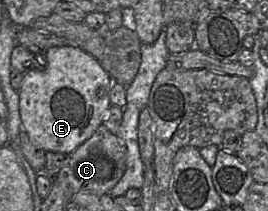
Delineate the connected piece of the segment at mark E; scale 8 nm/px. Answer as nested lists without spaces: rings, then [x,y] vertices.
[[[50,47],[43,55],[45,69],[26,72],[18,91],[22,127],[36,147],[68,155],[103,124],[111,106],[109,91],[114,81],[95,58],[78,47]]]

